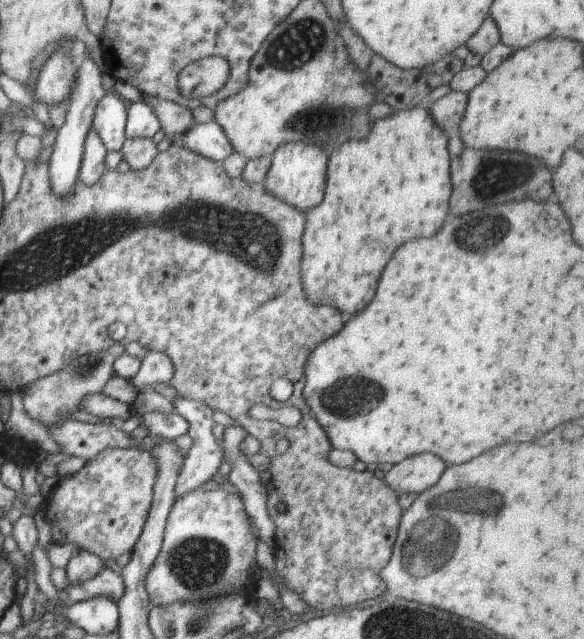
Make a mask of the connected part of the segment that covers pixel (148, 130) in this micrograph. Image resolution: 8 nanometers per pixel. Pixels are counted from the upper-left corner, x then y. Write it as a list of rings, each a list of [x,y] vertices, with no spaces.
[[[147,102],[131,104],[126,121],[127,138],[152,138],[159,129],[160,119]]]

